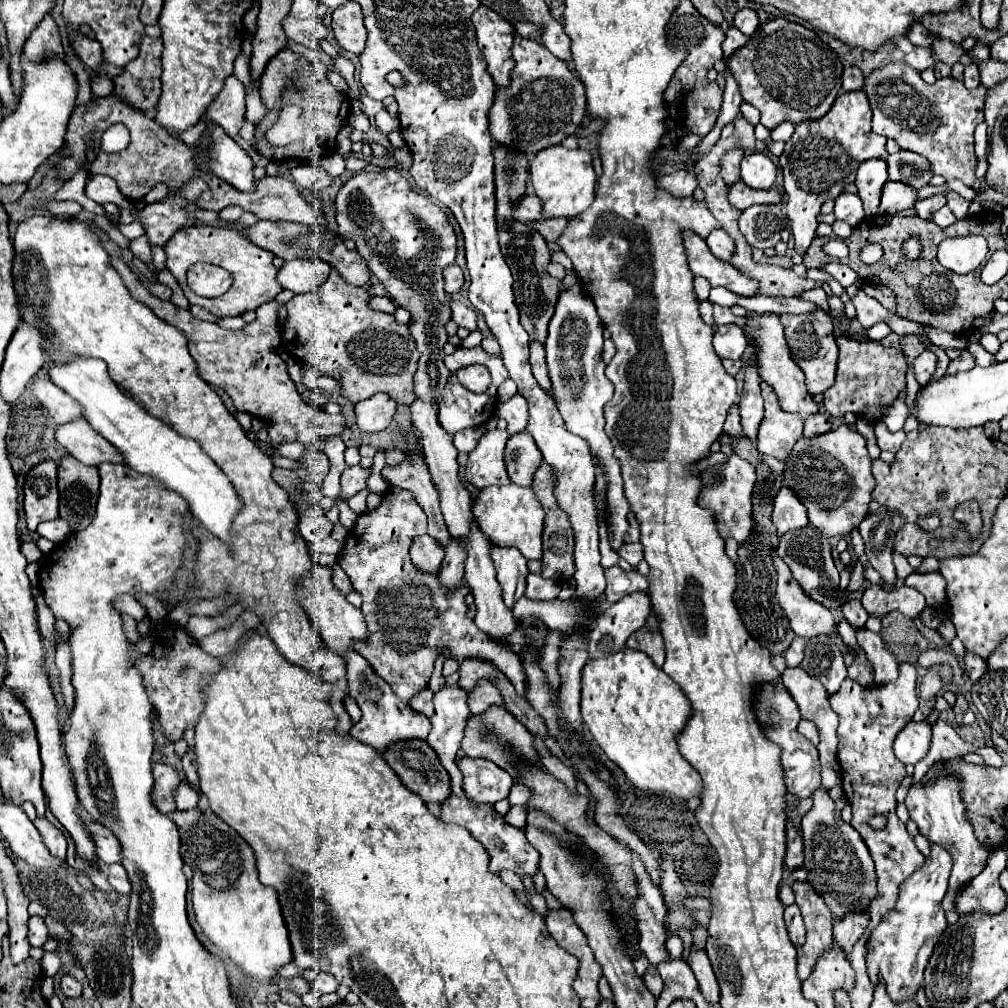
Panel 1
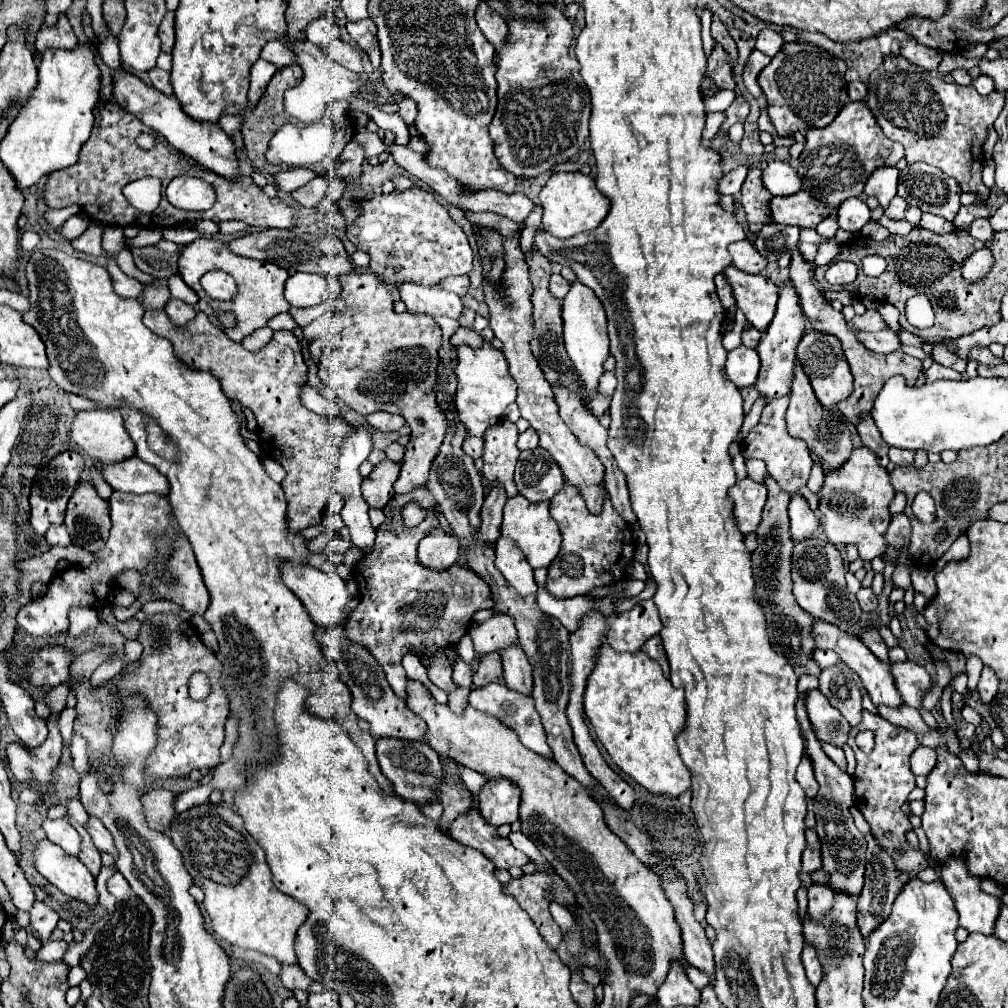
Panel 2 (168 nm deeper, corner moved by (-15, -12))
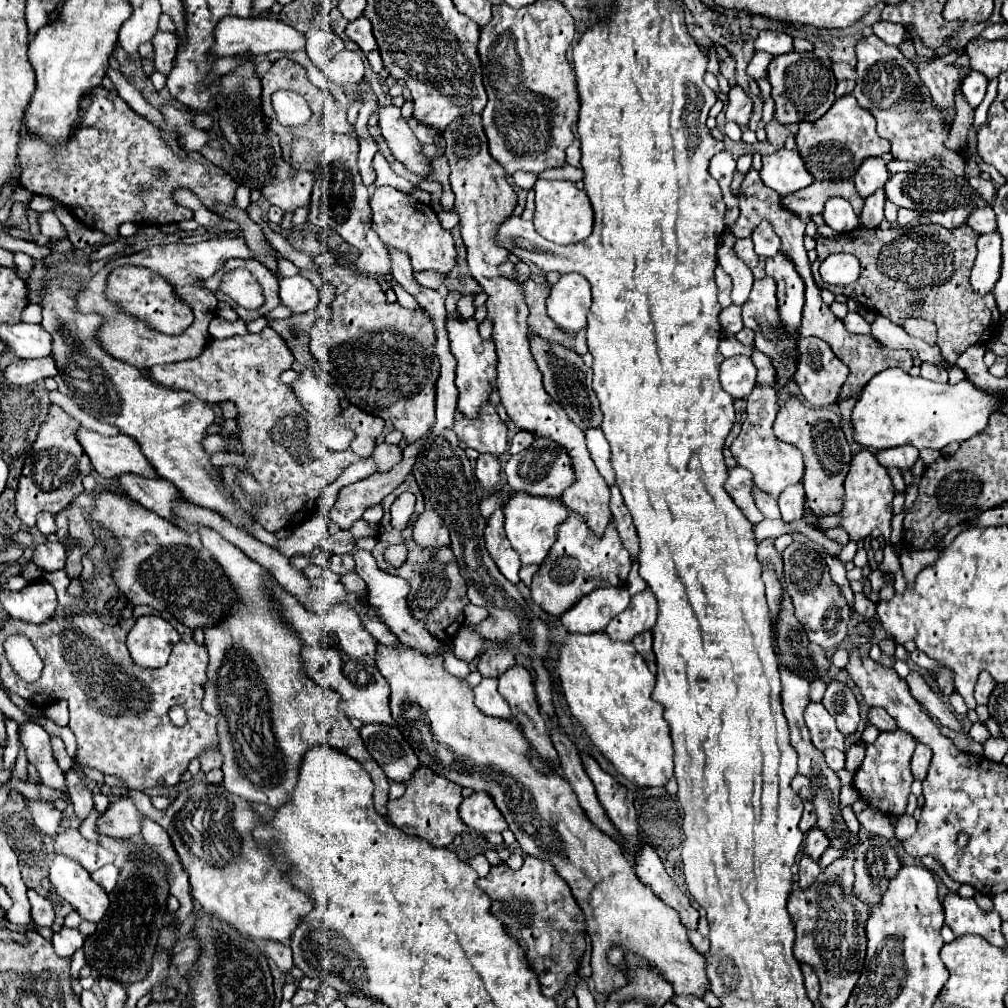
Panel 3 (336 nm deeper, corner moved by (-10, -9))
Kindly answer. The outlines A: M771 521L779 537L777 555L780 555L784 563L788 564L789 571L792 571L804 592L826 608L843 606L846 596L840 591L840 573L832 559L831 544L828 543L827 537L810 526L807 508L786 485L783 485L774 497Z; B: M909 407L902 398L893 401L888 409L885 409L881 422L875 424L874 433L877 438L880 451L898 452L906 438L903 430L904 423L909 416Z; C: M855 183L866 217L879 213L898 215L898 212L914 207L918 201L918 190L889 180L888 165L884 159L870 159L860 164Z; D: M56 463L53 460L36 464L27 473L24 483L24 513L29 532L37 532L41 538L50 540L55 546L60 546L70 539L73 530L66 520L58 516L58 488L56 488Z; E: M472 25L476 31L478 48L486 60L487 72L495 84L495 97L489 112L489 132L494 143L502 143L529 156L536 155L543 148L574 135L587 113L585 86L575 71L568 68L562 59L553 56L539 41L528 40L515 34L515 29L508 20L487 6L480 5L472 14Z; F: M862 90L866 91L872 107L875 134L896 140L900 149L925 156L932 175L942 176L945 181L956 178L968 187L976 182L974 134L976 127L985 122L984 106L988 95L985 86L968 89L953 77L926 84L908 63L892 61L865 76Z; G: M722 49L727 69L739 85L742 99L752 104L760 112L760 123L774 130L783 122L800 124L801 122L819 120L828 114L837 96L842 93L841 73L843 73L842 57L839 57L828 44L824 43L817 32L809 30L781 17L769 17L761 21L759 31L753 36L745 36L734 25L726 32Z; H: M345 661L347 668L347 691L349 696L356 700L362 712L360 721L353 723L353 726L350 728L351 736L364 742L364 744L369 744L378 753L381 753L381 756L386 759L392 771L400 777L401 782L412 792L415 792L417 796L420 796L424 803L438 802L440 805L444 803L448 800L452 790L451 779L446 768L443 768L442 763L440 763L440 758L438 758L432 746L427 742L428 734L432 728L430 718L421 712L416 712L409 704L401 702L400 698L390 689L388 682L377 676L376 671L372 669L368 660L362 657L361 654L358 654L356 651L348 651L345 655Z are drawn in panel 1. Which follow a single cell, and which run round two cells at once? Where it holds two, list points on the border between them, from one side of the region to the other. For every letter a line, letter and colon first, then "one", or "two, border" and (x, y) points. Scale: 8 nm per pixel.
A: two, border (809, 526), (788, 530), (779, 537)
B: two, border (880, 422), (889, 431), (902, 430)
C: two, border (888, 178), (881, 189), (878, 206), (879, 212)
D: two, border (58, 518), (43, 521), (36, 528), (37, 531)
E: two, border (515, 34), (511, 46), (514, 66), (510, 82), (505, 88), (496, 88)
F: one
G: two, border (749, 37), (747, 42), (738, 47), (725, 61)
H: two, border (426, 741), (421, 739), (397, 741), (381, 753)

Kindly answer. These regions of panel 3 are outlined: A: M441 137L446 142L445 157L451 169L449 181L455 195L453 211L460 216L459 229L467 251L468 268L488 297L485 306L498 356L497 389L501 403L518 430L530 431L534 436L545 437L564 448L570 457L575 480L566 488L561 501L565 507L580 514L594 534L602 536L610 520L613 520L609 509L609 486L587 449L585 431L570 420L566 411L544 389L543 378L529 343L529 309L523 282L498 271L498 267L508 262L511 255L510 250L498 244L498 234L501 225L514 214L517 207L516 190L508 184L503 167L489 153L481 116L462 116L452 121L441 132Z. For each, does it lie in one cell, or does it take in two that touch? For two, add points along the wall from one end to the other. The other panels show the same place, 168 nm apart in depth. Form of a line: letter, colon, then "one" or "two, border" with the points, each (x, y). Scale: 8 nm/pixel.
A: one

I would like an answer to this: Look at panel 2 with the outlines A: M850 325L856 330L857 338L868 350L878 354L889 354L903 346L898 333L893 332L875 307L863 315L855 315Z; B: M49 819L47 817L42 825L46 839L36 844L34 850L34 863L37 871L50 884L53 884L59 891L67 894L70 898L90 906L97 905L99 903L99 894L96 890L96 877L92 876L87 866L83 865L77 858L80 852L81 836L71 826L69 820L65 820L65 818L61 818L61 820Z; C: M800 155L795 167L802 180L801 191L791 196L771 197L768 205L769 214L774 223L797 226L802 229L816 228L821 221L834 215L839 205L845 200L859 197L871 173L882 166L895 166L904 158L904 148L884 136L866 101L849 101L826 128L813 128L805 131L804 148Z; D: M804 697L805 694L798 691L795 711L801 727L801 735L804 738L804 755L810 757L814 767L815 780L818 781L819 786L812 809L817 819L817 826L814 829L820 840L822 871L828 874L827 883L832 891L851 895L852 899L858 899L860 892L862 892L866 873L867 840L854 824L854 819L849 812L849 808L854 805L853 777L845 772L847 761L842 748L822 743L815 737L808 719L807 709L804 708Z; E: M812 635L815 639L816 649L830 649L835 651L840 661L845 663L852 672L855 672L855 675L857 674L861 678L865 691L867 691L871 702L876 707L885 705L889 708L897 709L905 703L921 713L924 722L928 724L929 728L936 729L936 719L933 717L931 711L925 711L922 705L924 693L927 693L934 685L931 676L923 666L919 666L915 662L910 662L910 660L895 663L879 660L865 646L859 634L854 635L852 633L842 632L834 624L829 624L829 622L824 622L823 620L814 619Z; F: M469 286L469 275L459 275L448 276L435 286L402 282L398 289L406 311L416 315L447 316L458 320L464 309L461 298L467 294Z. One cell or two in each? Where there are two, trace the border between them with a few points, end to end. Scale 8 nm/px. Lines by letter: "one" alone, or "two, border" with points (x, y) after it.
A: two, border (887, 327), (874, 332), (856, 331)
B: two, border (46, 839), (48, 838), (67, 853), (76, 856)
C: two, border (801, 189), (806, 189), (835, 211)
D: two, border (822, 743), (821, 748), (824, 753), (844, 771)
E: two, border (891, 663), (889, 669), (903, 703)
F: two, border (436, 286), (453, 292), (460, 298)

